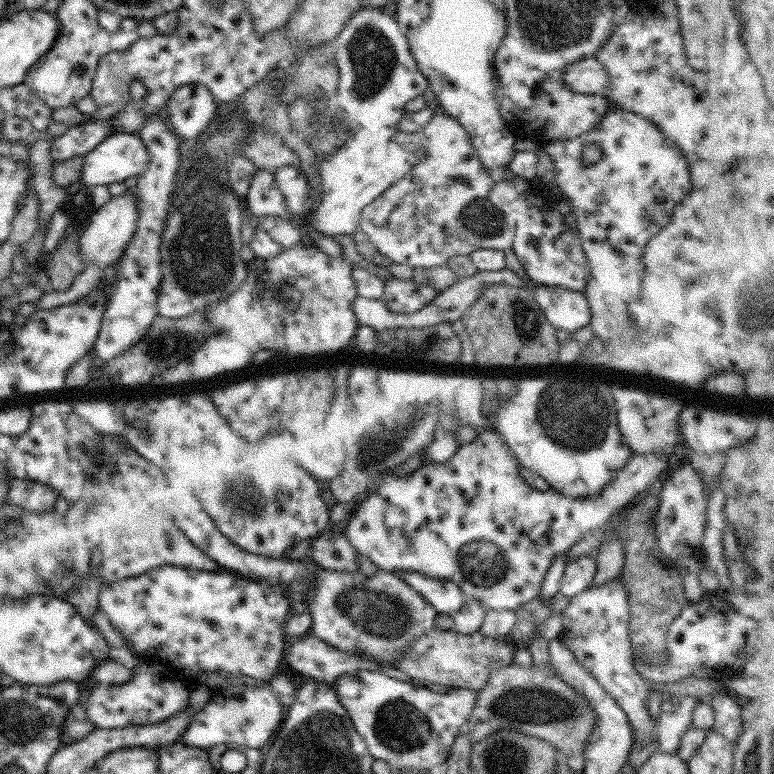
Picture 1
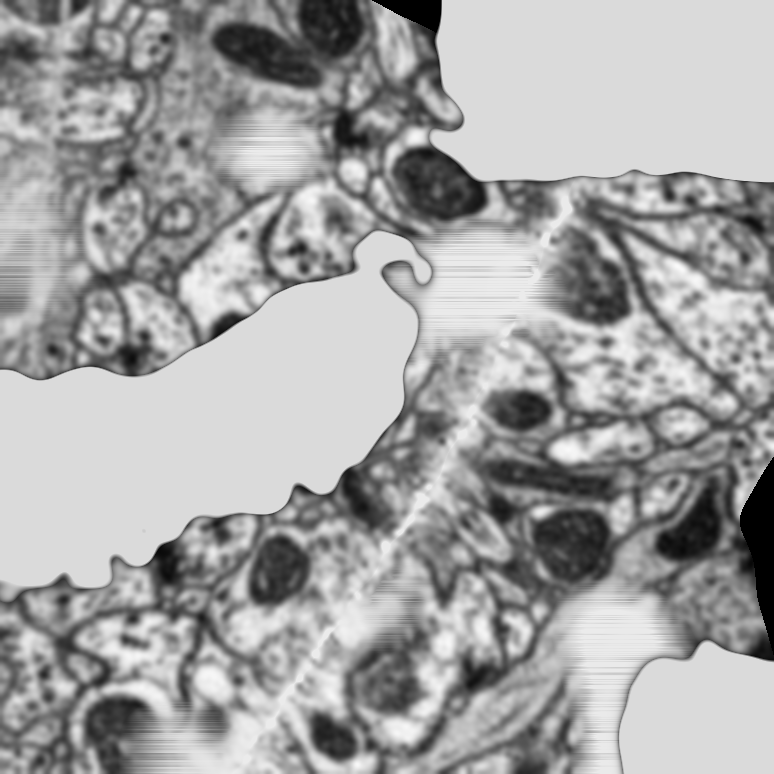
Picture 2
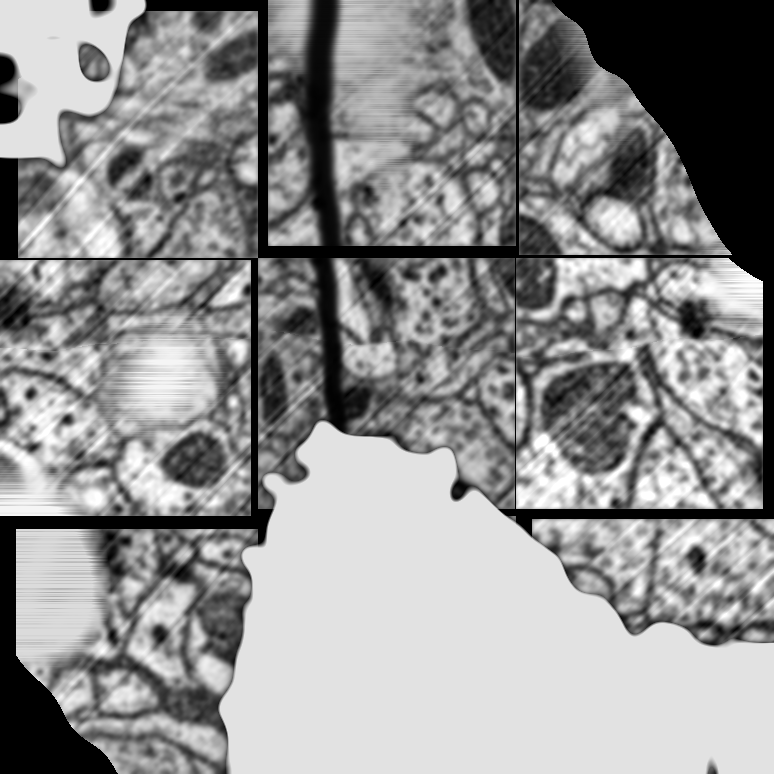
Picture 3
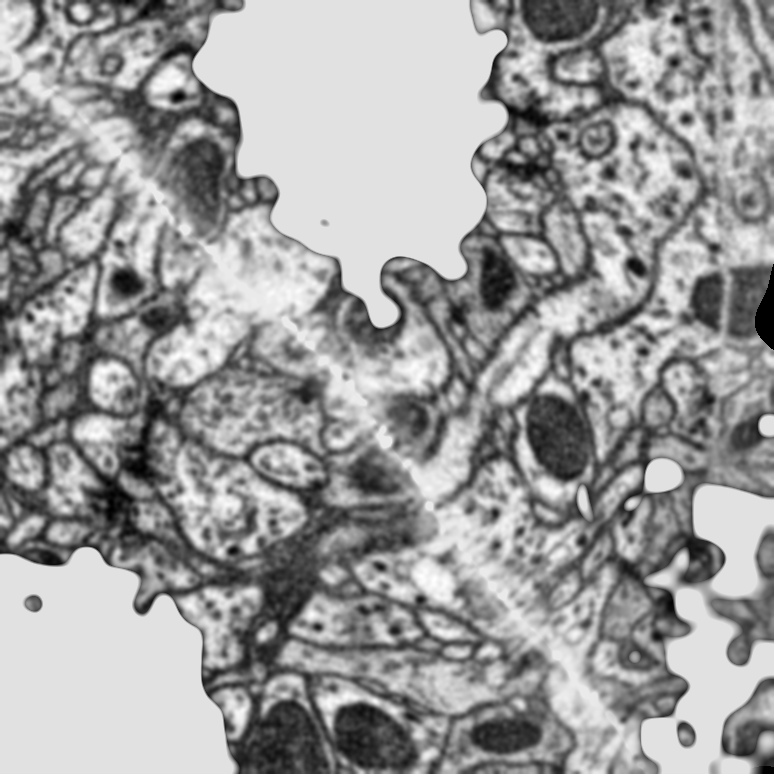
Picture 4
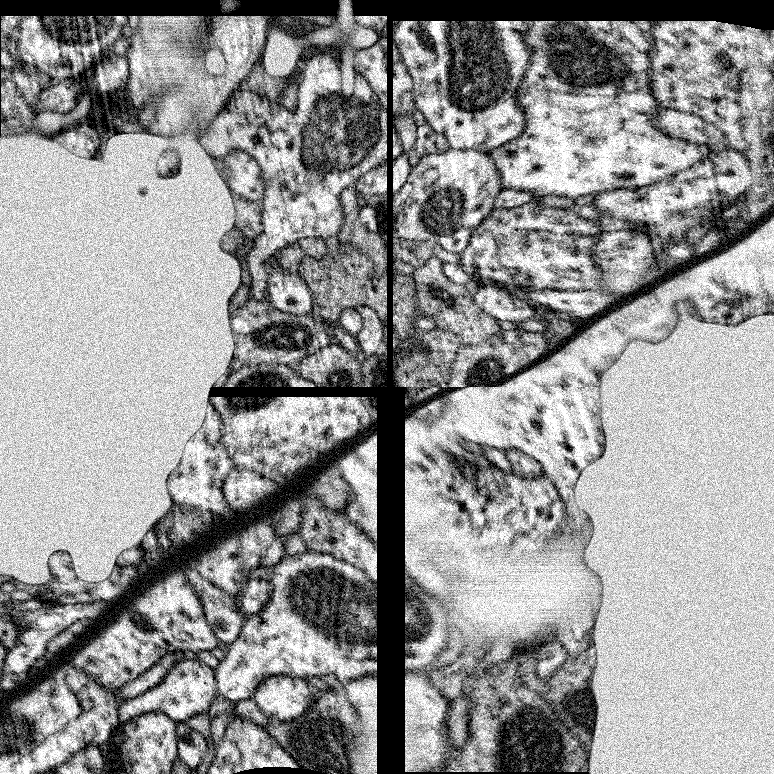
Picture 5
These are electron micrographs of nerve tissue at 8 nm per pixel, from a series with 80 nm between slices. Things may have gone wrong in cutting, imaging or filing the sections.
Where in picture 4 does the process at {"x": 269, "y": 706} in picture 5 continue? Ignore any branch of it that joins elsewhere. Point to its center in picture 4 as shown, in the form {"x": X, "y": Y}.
{"x": 380, "y": 741}

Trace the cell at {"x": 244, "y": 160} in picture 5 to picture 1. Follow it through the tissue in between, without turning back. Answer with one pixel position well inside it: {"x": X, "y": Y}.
{"x": 263, "y": 199}

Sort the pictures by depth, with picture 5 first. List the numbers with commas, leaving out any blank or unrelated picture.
5, 3, 2, 1, 4

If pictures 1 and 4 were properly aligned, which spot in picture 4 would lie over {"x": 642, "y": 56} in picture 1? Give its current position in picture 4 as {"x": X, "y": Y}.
{"x": 648, "y": 44}

